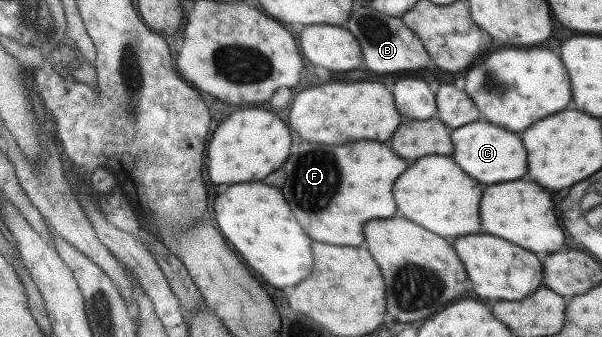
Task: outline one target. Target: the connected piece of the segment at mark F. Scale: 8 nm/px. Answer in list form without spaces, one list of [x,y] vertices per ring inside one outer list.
[[[356,140],[344,146],[326,144],[304,144],[296,154],[290,154],[284,162],[286,180],[282,184],[284,200],[288,202],[294,218],[302,230],[314,242],[334,244],[334,246],[358,246],[362,240],[362,226],[372,218],[392,218],[396,212],[390,188],[394,180],[406,170],[408,162],[396,156],[386,144],[376,140]]]

